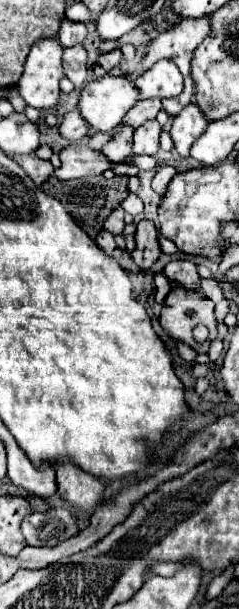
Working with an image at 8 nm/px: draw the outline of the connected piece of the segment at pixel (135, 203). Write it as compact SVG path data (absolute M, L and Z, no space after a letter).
M133 193L121 203L121 207L123 207L127 213L131 213L131 215L139 215L139 213L143 211L143 203L141 203L141 199L139 199L137 195L133 195Z

